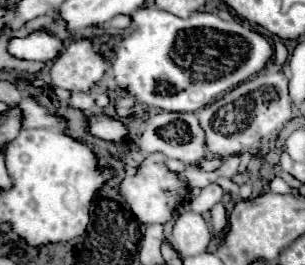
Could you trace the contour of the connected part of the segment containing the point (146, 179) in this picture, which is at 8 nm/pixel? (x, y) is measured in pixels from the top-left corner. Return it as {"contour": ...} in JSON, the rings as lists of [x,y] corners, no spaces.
{"contour":[[[149,154],[145,158],[145,162],[139,168],[137,176],[129,176],[121,182],[121,194],[125,196],[125,200],[129,202],[133,214],[145,222],[145,224],[165,224],[173,210],[183,202],[183,194],[185,194],[185,184],[179,180],[179,176],[175,172],[171,172],[165,164],[163,164],[165,156],[163,154]]]}

